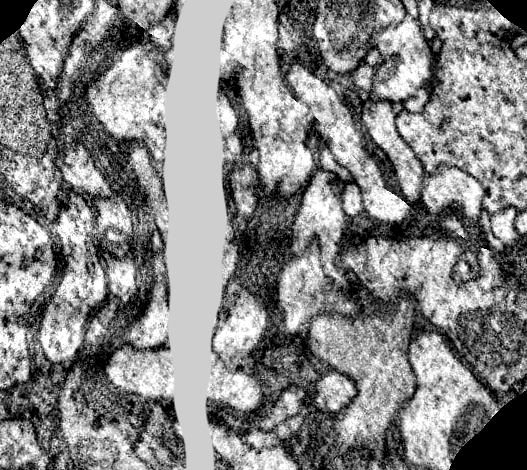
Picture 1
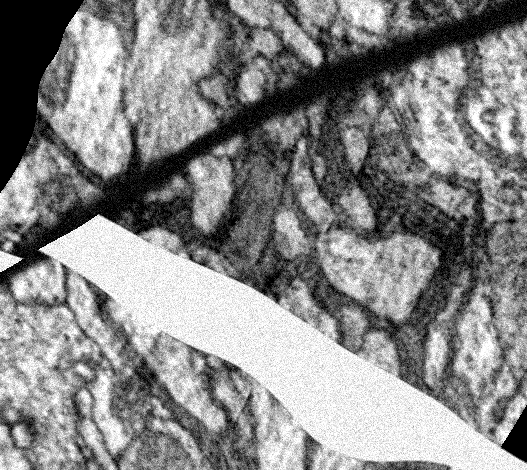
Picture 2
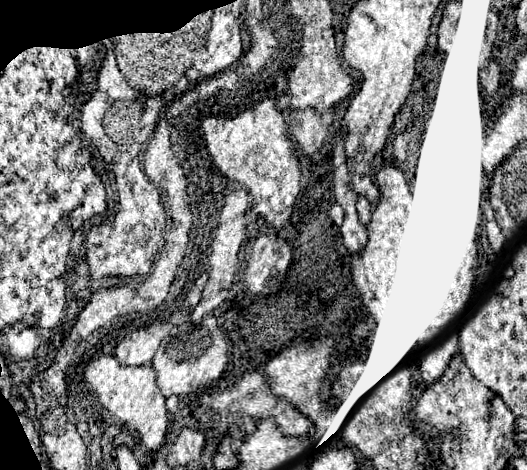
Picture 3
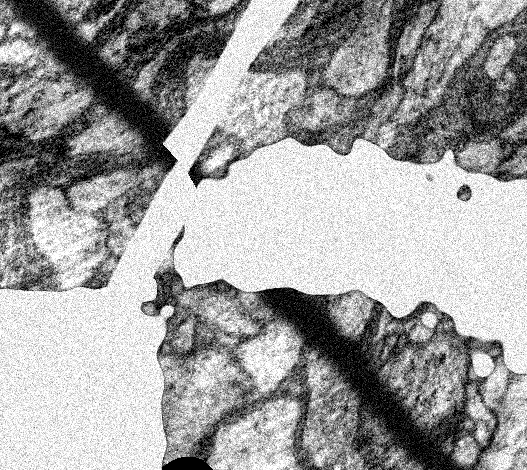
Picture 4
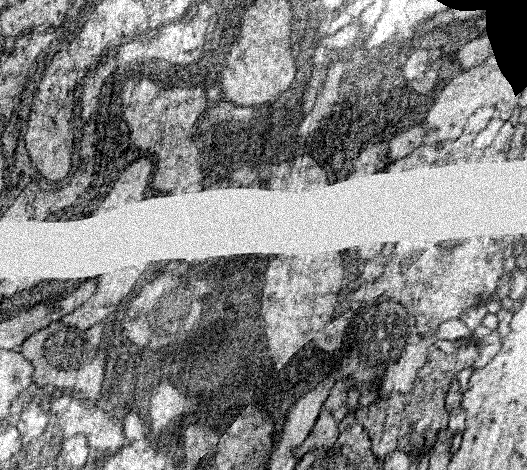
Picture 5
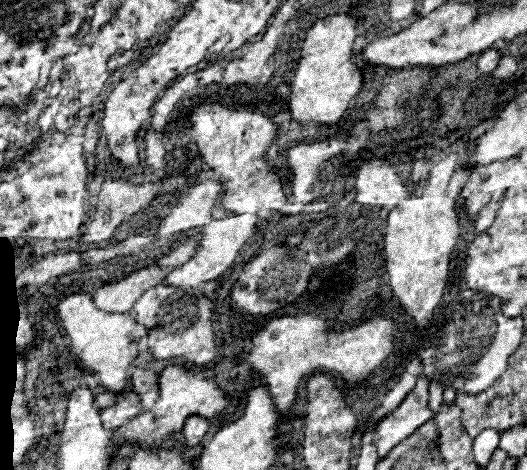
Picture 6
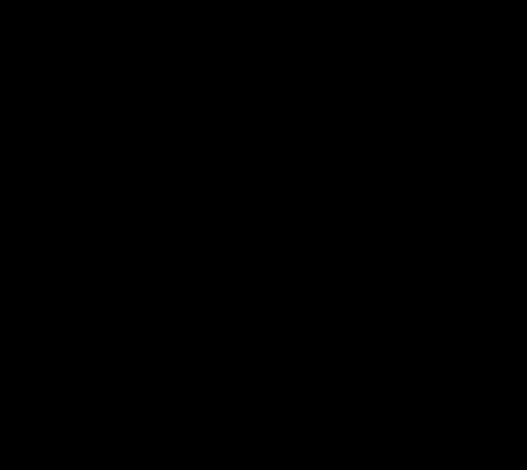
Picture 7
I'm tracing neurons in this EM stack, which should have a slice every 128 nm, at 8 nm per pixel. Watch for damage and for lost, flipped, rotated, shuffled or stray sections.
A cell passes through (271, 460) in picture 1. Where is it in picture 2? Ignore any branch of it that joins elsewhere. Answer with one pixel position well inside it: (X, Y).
(249, 8)

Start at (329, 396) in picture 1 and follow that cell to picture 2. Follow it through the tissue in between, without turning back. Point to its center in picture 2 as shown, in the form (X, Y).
(215, 88)

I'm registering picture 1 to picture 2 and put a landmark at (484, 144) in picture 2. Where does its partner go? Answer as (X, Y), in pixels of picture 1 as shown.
(35, 231)

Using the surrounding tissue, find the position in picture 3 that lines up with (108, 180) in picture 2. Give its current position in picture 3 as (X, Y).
(376, 451)

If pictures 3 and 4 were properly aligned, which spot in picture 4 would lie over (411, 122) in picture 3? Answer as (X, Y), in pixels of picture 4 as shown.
(455, 142)

